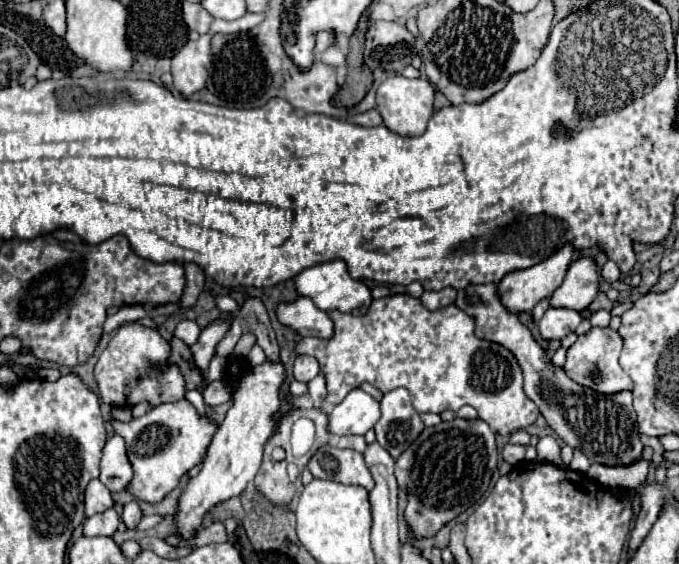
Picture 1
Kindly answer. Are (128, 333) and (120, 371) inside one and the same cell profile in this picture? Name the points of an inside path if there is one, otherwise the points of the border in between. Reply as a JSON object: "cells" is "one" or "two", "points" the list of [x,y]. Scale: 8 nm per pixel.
{"cells":"one","points":[[121,362],[112,369]]}

